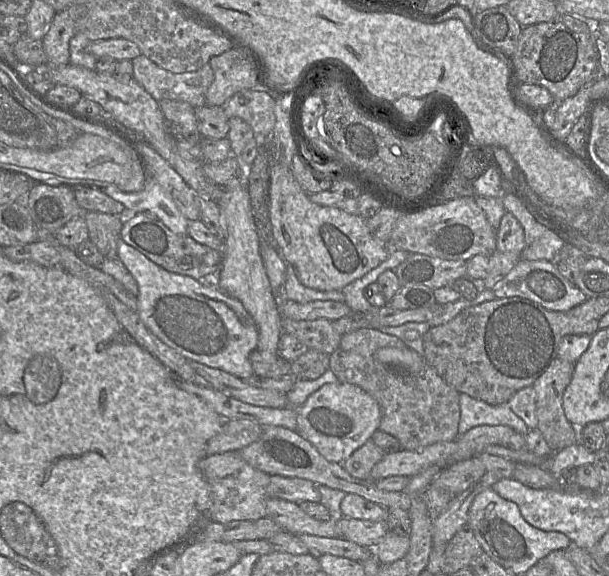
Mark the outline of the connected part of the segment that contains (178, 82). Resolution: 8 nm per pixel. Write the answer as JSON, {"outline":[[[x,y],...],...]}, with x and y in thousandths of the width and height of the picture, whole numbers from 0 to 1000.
{"outline":[[[232,92],[215,104],[218,134],[258,175],[302,175],[319,188],[338,182],[338,161],[351,139],[343,109],[323,123],[282,127]]]}

